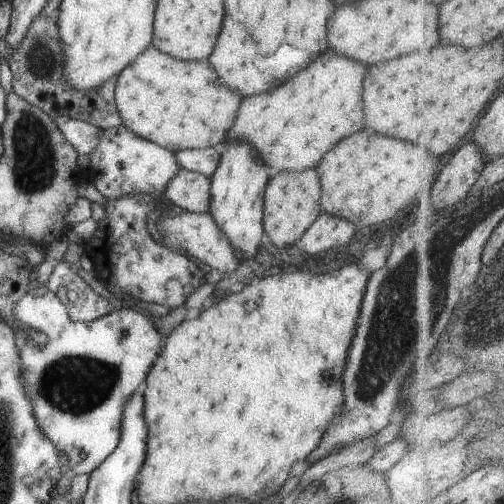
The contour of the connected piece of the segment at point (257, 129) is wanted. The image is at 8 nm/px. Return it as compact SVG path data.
M327 50L281 86L257 96L242 98L235 120L220 144L248 142L256 150L260 161L266 164L269 178L281 171L313 168L329 146L363 128L363 76L363 64Z

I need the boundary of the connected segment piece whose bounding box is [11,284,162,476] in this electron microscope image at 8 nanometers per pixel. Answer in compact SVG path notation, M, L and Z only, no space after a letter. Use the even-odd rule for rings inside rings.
M42 284L29 289L14 302L12 311L22 326L16 331L11 330L20 356L20 377L24 378L24 393L33 407L38 429L53 443L57 453L68 457L71 476L88 475L117 446L123 405L143 382L158 355L162 347L161 334L153 327L151 317L143 316L131 308L113 310L101 318L87 322L71 320L67 309L55 293L51 293ZM33 331L46 334L45 344L33 342L30 335Z

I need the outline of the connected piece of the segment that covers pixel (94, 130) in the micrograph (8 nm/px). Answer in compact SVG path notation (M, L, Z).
M63 117L53 118L66 142L73 146L79 155L88 155L97 146L103 132L97 125Z

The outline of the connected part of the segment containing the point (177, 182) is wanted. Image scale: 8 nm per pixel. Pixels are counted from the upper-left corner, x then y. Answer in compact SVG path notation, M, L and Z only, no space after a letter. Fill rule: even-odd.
M179 168L167 183L161 196L176 210L207 213L209 191L210 177Z

